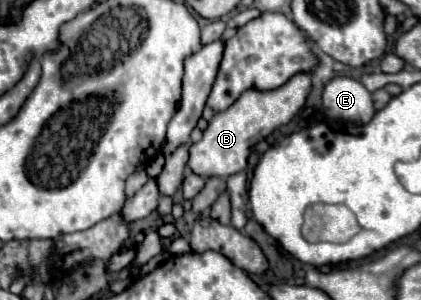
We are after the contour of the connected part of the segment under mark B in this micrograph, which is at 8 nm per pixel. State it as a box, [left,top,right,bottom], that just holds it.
[188,73,310,179]

